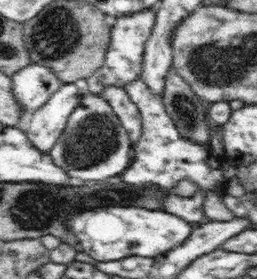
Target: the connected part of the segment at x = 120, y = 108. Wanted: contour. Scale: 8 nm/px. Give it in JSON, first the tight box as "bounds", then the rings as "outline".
{"bounds":[102,87,142,147],"outline":[[[107,87],[103,91],[102,97],[113,107],[113,111],[119,117],[125,131],[129,133],[132,147],[134,147],[141,138],[142,132],[141,113],[139,113],[137,105],[133,103],[124,88]]]}

